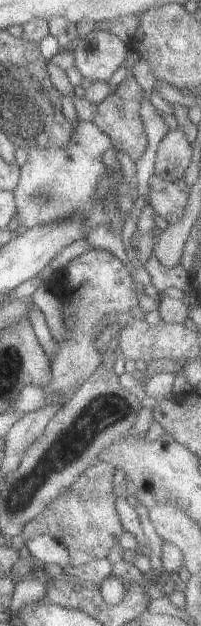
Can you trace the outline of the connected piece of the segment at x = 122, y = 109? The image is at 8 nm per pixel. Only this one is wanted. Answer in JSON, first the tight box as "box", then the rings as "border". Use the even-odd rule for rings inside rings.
{"box":[92,75,147,162],"border":[[[127,75],[115,86],[113,93],[107,95],[101,103],[96,105],[96,113],[92,118],[93,124],[109,137],[112,147],[118,152],[129,155],[133,162],[143,154],[147,146],[143,124],[139,118],[141,102],[139,102],[139,96],[135,96],[135,92],[141,94],[141,88],[131,75]],[[125,92],[129,92],[129,94],[125,94]]]}

